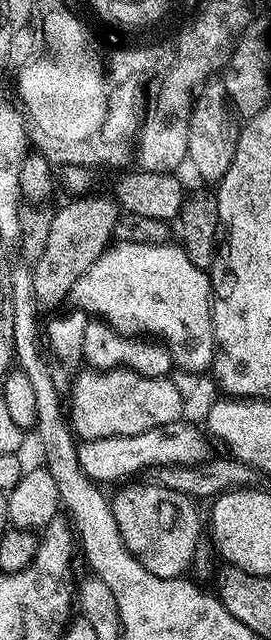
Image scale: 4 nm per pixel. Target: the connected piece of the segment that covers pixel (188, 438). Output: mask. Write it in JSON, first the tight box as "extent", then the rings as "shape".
{"extent":[77,419,211,483],"shape":[[[182,419],[175,423],[167,423],[163,427],[151,427],[151,431],[139,431],[139,435],[115,435],[107,439],[81,441],[77,446],[81,470],[92,481],[98,483],[121,483],[126,479],[136,478],[133,476],[144,469],[156,471],[163,465],[198,465],[210,460],[211,457],[210,438],[202,426],[201,429],[197,425],[192,425],[189,419]]]}

